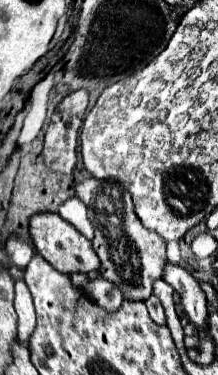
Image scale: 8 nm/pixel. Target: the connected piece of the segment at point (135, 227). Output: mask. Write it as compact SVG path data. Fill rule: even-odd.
M84 178L76 186L76 196L88 206L88 216L96 228L92 246L100 258L98 276L116 284L126 300L146 300L152 294L152 282L162 278L166 264L166 244L160 236L140 224L134 212L130 192L116 180Z

